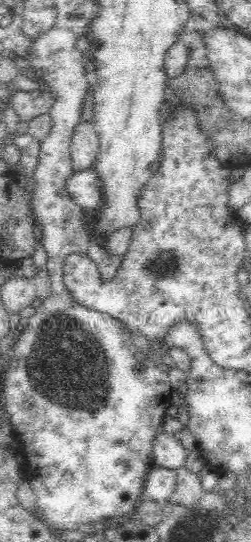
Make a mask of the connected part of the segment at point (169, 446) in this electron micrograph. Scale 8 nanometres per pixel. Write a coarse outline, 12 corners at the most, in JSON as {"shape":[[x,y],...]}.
{"shape":[[165,432],[153,440],[152,467],[176,471],[189,452]]}

